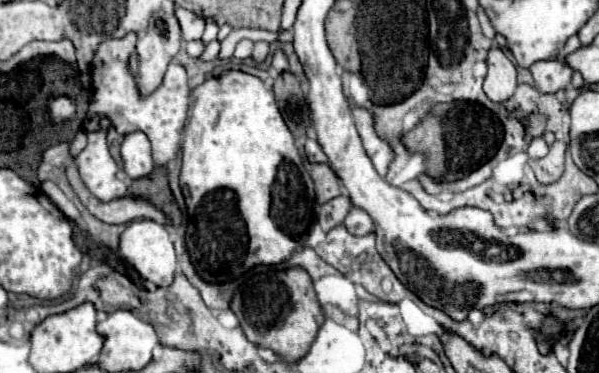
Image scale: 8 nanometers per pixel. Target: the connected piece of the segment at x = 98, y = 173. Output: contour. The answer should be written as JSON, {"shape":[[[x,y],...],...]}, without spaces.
{"shape":[[[103,118],[99,122],[99,128],[87,134],[87,146],[81,150],[81,154],[75,158],[75,164],[79,172],[83,170],[83,182],[89,188],[93,196],[107,202],[113,198],[119,198],[127,192],[125,182],[117,180],[117,162],[113,160],[107,144],[107,132],[111,128],[111,120]]]}

